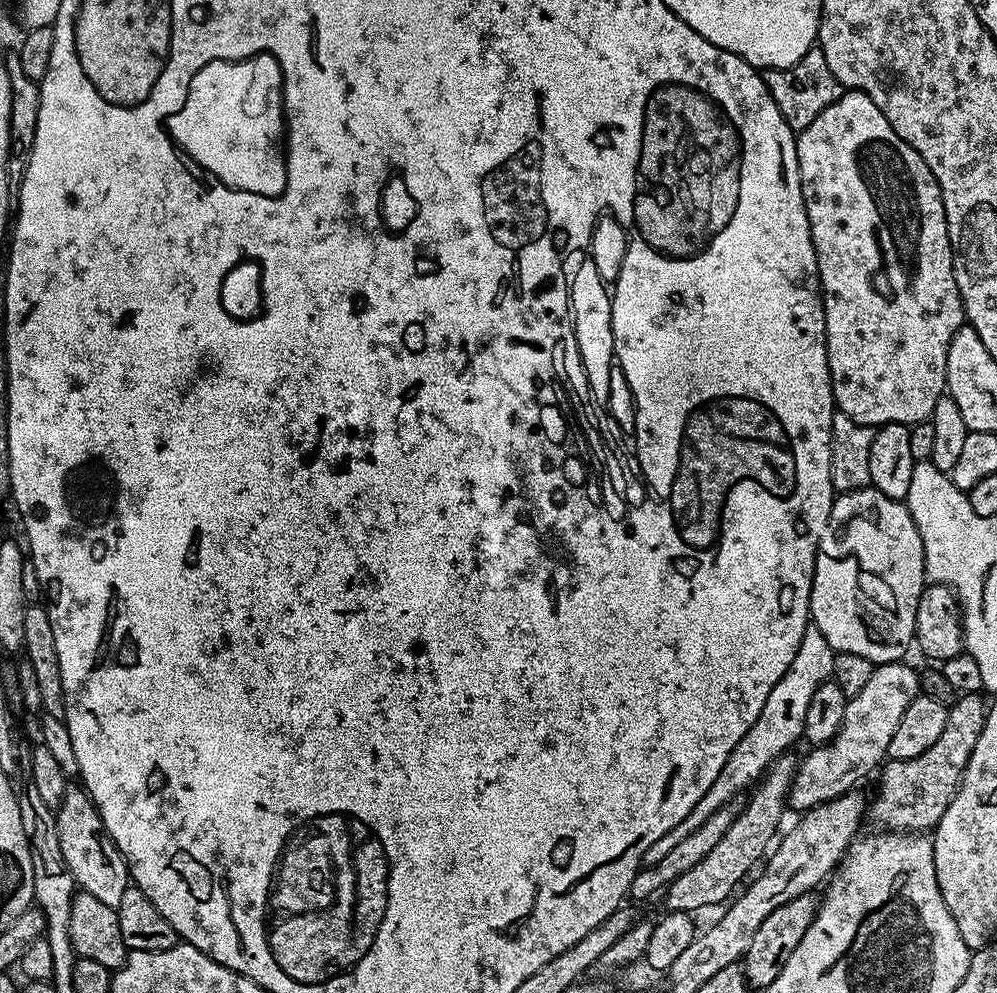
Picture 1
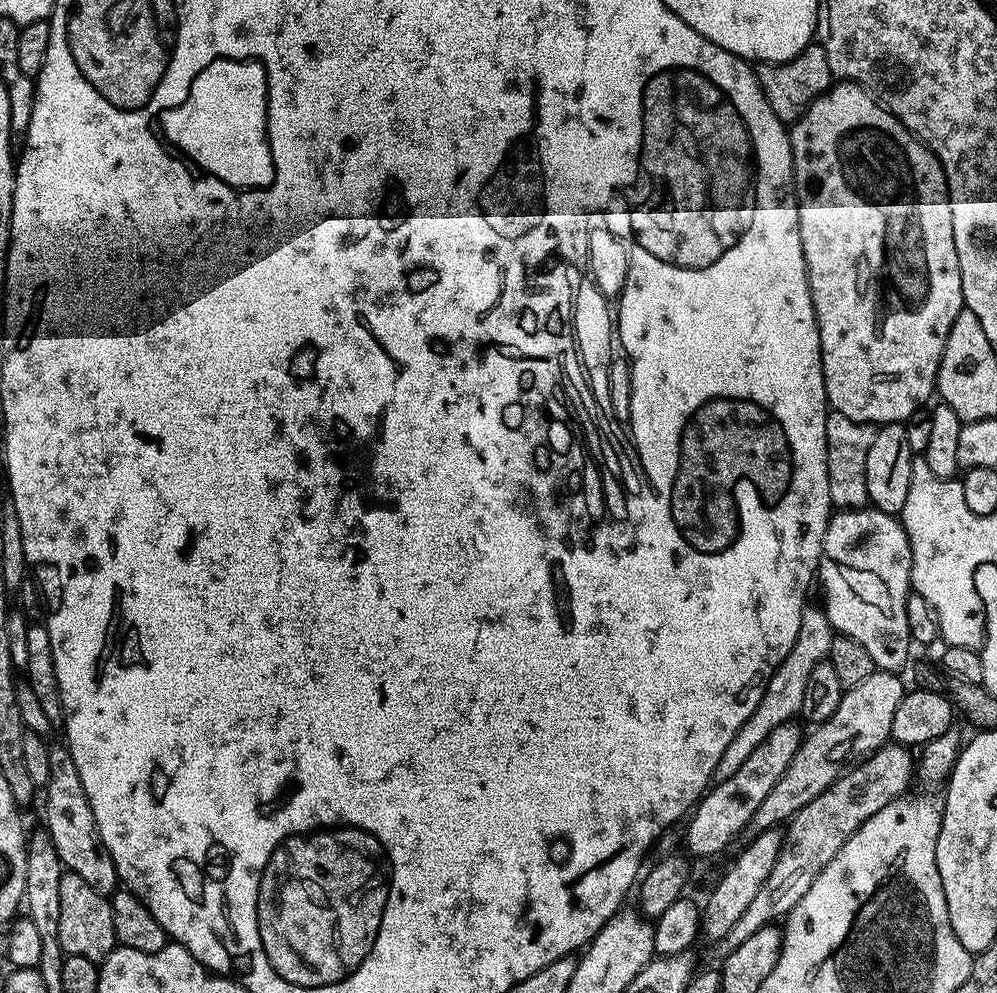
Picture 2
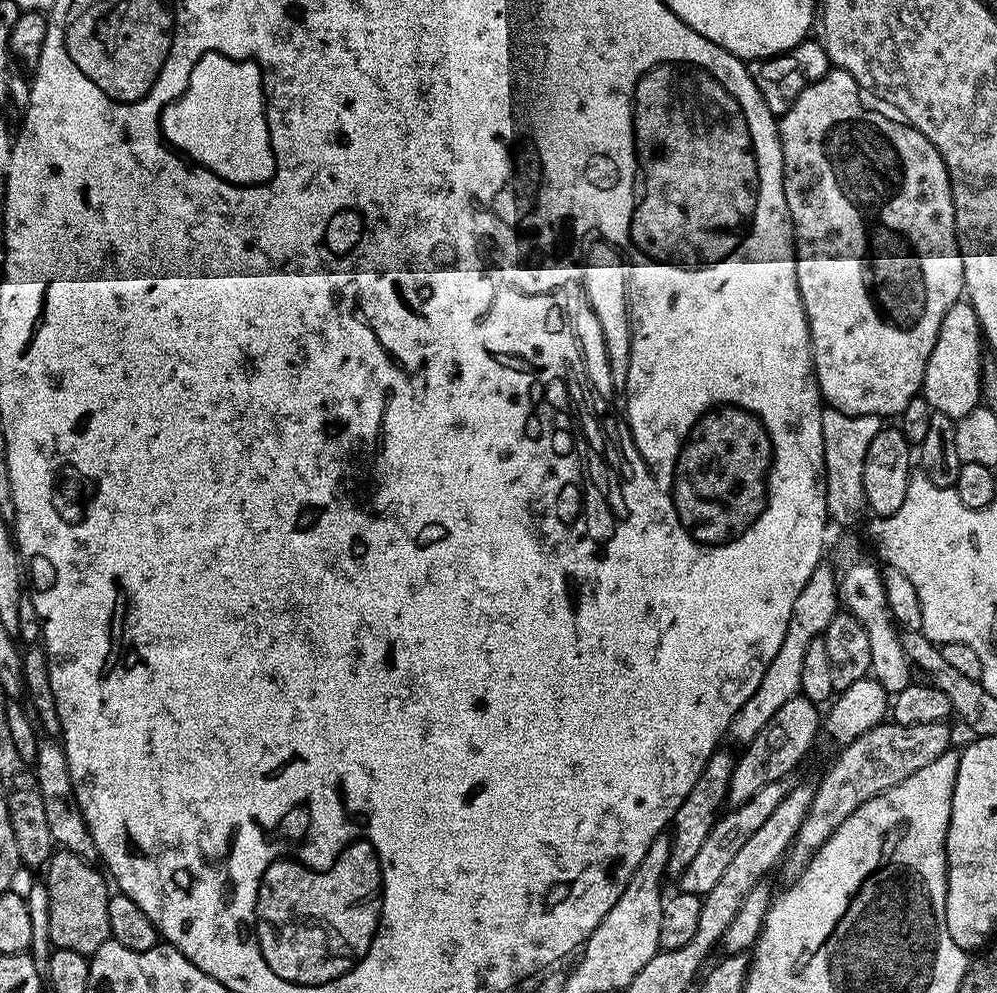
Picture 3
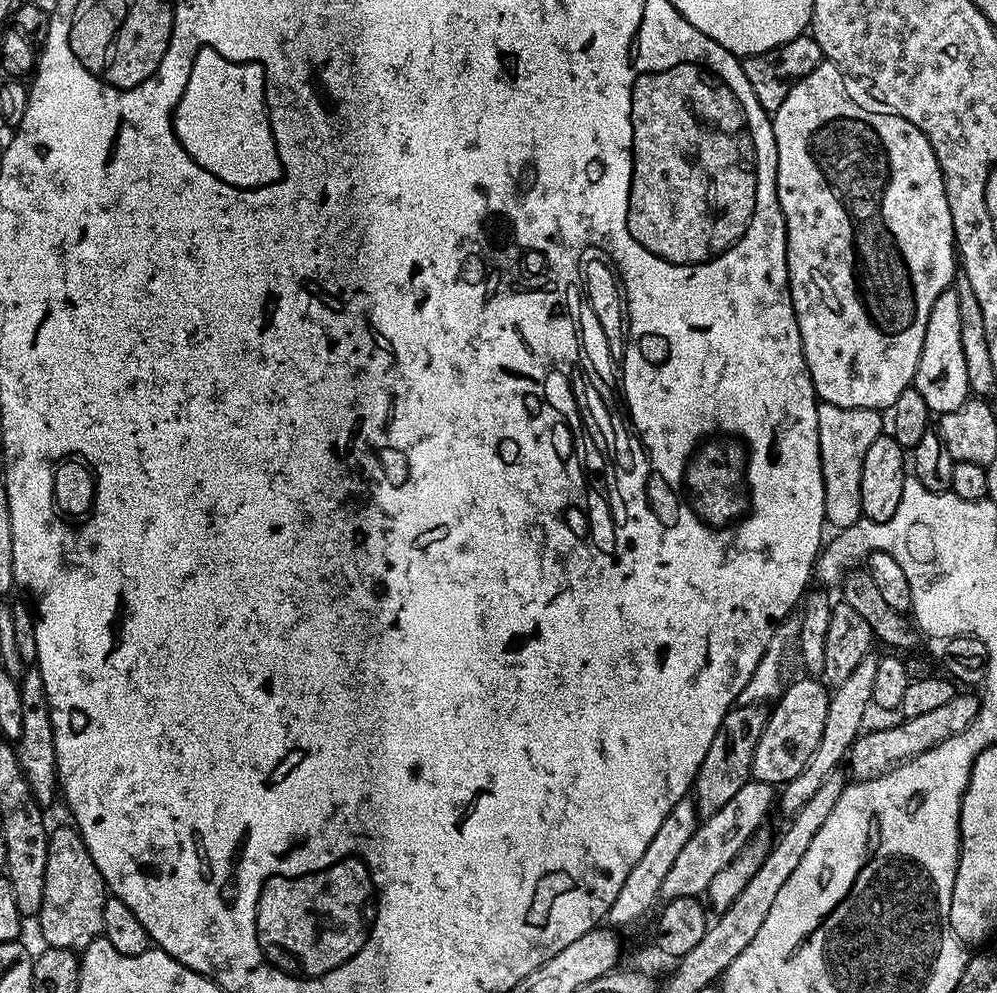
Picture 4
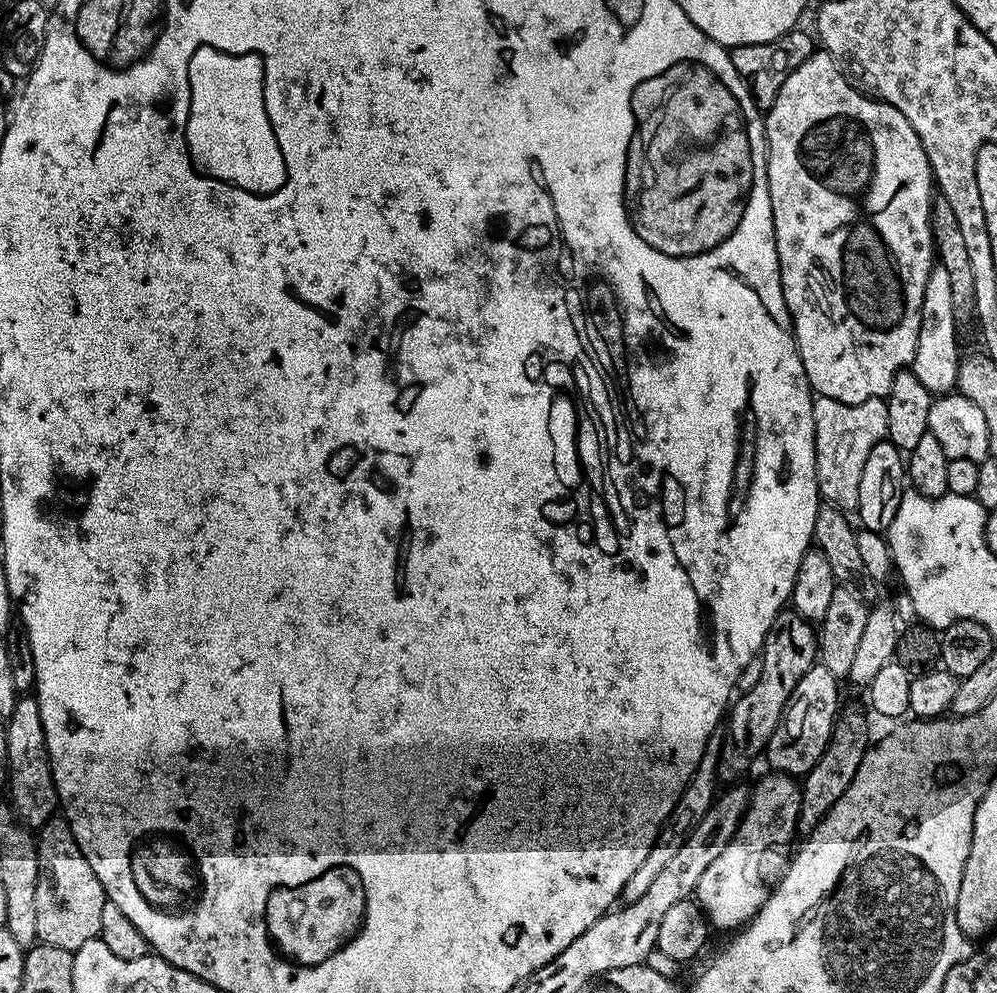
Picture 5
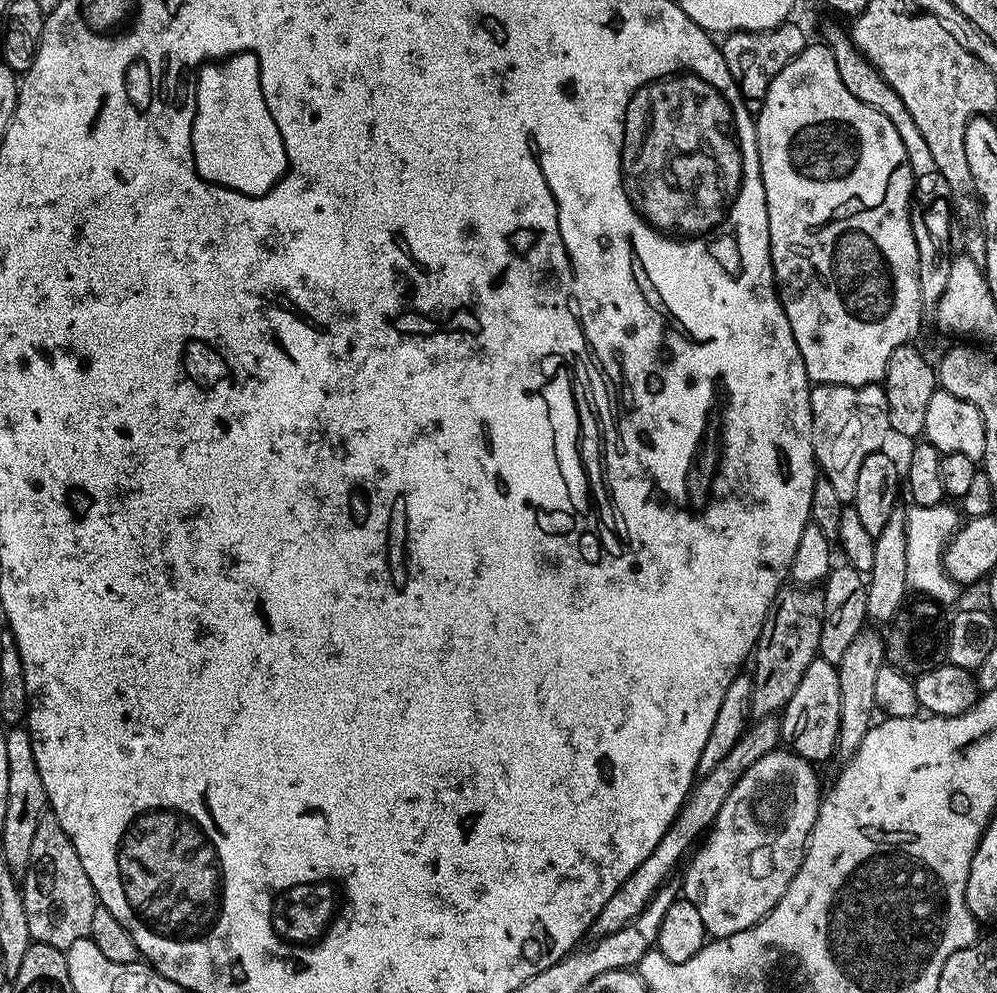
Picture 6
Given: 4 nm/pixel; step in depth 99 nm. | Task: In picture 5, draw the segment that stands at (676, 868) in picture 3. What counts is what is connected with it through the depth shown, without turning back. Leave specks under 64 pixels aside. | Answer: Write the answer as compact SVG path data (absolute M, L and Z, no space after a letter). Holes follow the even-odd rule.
M781 610L774 618L764 639L764 647L758 657L760 677L748 692L740 692L735 697L726 716L726 727L720 742L720 761L716 775L721 781L736 782L740 775L765 755L770 738L788 705L790 694L802 674L810 670L818 660L818 632L813 621L804 620L797 612ZM736 704L736 705L735 705ZM728 724L728 729L727 728ZM725 731L725 732L724 732Z

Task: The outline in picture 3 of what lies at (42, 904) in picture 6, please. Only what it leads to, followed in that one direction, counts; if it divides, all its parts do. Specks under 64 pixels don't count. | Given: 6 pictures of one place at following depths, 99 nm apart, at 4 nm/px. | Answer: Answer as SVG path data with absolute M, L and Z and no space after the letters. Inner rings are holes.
M63 850L53 851L52 859L46 865L53 949L74 950L89 958L96 953L98 946L102 946L102 942L109 940L112 935L108 913L110 884L99 867L92 867L96 866L78 854Z

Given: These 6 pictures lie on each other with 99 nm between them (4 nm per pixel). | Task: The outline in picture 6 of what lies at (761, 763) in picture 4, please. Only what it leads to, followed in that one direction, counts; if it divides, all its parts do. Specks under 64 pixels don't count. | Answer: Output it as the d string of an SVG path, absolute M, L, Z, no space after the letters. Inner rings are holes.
M817 658L810 662L810 666L806 666L806 674L802 674L802 682L798 682L794 698L790 698L790 702L784 708L780 734L783 743L794 754L813 762L828 759L831 761L836 750L836 735L839 729L840 691L836 665Z

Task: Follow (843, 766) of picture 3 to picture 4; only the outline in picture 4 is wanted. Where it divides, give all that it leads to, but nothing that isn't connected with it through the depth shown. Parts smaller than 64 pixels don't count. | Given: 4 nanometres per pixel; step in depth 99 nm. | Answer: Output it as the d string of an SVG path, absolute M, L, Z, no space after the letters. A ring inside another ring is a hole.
M961 691L954 698L950 698L950 702L945 702L943 706L938 706L927 714L907 717L903 721L905 724L896 724L893 728L876 728L873 732L865 731L856 737L848 752L846 768L848 766L849 769L847 768L847 771L849 773L852 771L856 780L868 780L872 776L887 772L890 766L895 766L912 756L938 746L938 742L954 734L962 734L962 730L966 730L970 722L976 720L980 701L979 695L971 696L970 693Z

